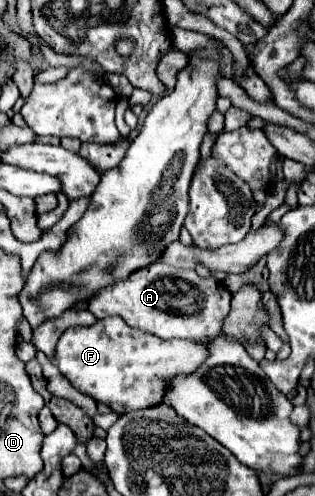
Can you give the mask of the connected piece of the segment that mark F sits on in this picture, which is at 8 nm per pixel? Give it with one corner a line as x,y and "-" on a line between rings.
106,317
106,319
98,319
94,325
88,327
84,325
68,327
58,341
54,363
76,389
94,397
96,401
110,405
116,413
124,413
126,409
142,409
142,407
158,405
162,399
162,389
166,389
166,381
174,377
174,373
192,373
206,359
206,343
208,341
200,341
200,343
162,341
154,335
132,329
122,317

